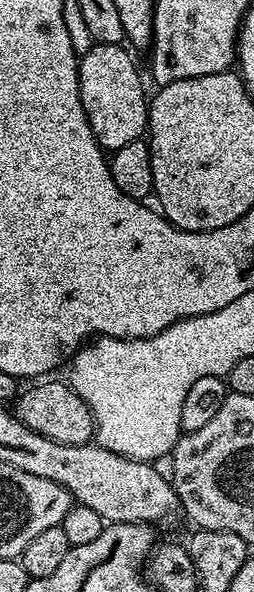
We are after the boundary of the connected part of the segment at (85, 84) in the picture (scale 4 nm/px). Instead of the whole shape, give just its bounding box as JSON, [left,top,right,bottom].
[78,43,148,150]

